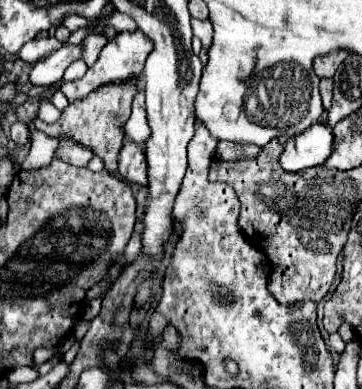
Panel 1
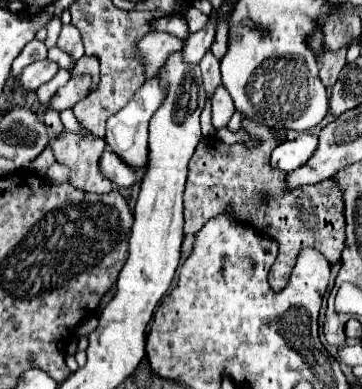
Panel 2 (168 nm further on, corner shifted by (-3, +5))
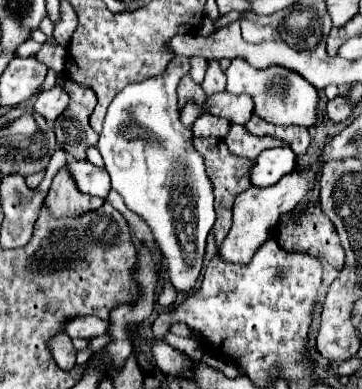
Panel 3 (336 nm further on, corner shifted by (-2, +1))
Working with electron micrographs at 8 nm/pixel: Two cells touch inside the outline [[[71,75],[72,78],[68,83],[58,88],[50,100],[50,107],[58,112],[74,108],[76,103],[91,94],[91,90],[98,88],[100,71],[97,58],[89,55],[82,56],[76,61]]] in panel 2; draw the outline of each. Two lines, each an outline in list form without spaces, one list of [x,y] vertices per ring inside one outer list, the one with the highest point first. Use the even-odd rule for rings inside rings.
[[[84,55],[82,58],[78,59],[73,67],[73,71],[71,71],[71,75],[79,74],[89,74],[92,81],[91,90],[96,90],[100,81],[99,62],[97,58]]]
[[[89,74],[72,75],[66,85],[58,88],[50,100],[50,107],[58,112],[74,108],[76,103],[91,94],[92,81]]]

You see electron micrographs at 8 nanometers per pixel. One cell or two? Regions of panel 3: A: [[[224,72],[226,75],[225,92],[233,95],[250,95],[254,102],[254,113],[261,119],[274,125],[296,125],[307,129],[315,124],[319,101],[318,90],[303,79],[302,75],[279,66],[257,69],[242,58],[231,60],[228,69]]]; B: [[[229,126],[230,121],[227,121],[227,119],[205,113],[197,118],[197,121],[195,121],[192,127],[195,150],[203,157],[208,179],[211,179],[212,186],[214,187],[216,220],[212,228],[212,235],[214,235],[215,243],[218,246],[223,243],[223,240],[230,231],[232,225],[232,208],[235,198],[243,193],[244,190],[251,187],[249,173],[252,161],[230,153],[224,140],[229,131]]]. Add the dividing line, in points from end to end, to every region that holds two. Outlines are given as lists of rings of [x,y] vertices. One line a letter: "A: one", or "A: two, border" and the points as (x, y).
A: one
B: two, border (194, 138), (217, 136), (223, 139)

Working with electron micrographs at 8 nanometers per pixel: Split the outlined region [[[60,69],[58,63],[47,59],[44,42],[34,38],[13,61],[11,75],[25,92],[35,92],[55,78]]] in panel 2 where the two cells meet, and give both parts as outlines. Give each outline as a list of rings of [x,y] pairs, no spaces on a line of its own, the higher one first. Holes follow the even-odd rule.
[[[34,38],[34,40],[30,41],[30,43],[24,47],[24,50],[16,57],[15,61],[13,61],[11,68],[12,77],[17,80],[20,78],[24,67],[44,58],[47,58],[46,45],[39,39]]]
[[[44,58],[31,63],[24,67],[20,78],[17,79],[17,84],[25,90],[25,92],[37,91],[42,85],[55,78],[61,67],[58,63]]]

